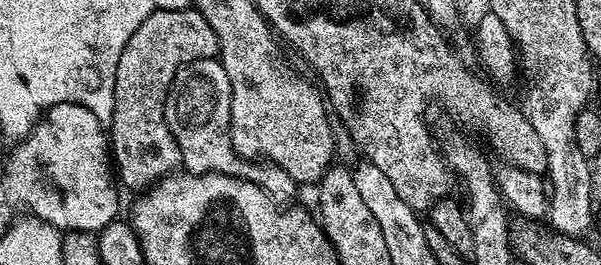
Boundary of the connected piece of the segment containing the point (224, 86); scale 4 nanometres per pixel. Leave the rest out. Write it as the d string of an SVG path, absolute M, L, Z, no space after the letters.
M217 58L197 59L191 63L186 63L174 74L174 79L170 82L170 90L166 93L164 104L164 114L166 124L170 127L170 132L174 134L174 139L178 142L181 166L191 175L237 175L240 179L246 179L249 183L257 183L275 204L282 205L286 199L286 186L291 186L291 179L284 169L273 165L263 165L258 161L243 161L234 151L234 146L230 143L230 82L228 73L224 73L222 64Z

